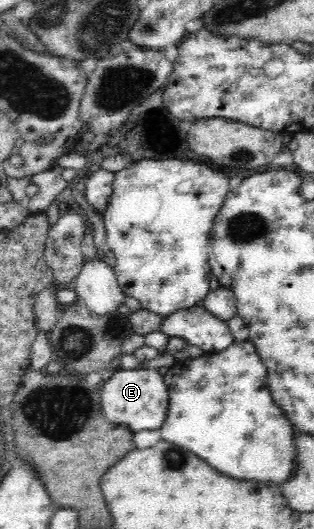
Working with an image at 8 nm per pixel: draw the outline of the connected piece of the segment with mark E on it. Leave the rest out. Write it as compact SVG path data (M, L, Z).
M119 368L102 384L100 403L102 413L110 423L128 425L132 431L154 431L166 419L168 405L168 386L157 369L125 369Z

